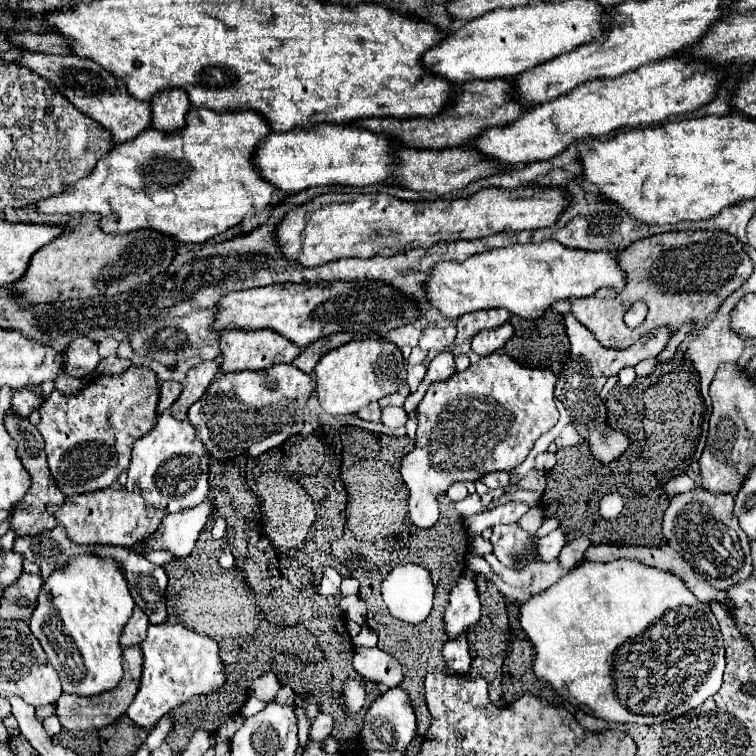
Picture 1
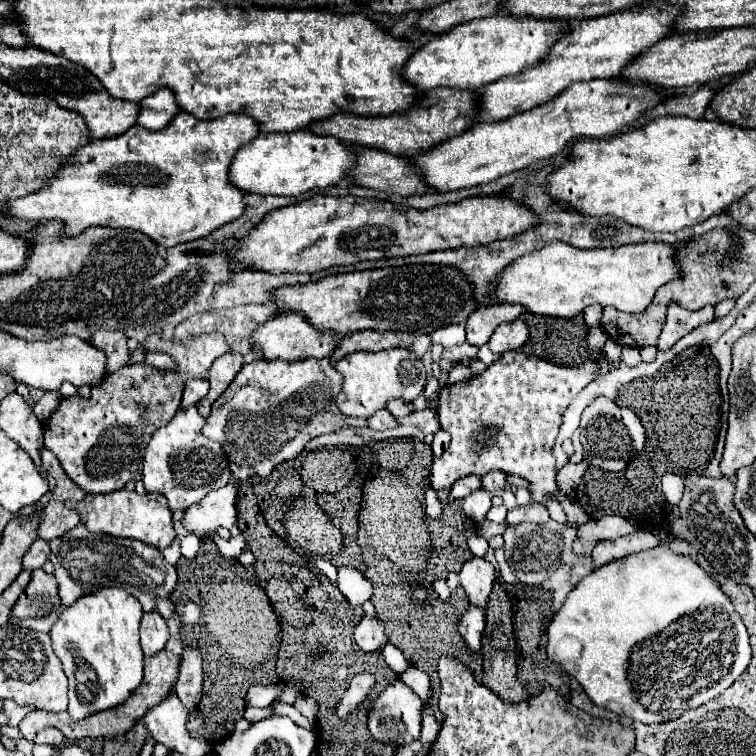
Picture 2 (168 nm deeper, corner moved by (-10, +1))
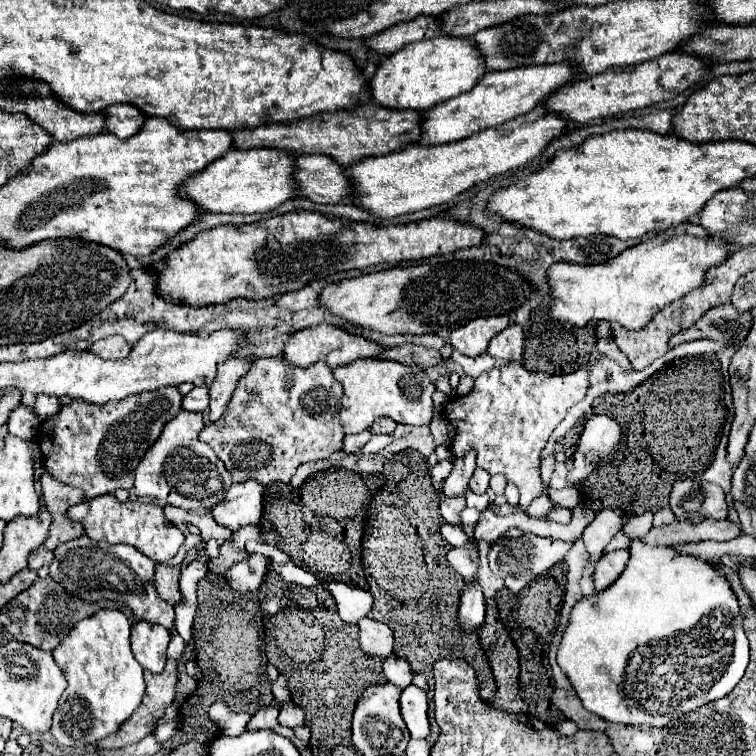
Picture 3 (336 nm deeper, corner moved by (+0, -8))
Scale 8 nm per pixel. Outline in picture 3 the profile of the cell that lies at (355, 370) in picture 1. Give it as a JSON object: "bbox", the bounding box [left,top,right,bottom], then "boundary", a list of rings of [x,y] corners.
{"bbox":[334,358,436,434],"boundary":[[[370,358],[338,366],[334,370],[334,378],[344,386],[342,408],[340,408],[340,422],[344,434],[364,432],[374,424],[374,420],[382,416],[392,418],[398,424],[410,424],[410,426],[430,424],[434,416],[432,392],[436,388],[420,366],[404,366],[392,360]]]}

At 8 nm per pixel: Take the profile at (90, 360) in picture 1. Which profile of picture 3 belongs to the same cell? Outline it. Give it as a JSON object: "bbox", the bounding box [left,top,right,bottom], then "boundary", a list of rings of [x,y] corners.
{"bbox":[90,336,132,360],"boundary":[[[110,336],[104,340],[98,340],[90,352],[98,354],[104,360],[118,360],[118,358],[126,358],[128,352],[132,350],[132,346],[122,338],[122,336]]]}

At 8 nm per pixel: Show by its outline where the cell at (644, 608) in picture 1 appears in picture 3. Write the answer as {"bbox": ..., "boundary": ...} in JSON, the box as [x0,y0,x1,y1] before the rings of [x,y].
{"bbox":[558,509,748,726],"boundary":[[[648,509],[644,514],[630,517],[626,522],[626,526],[622,528],[622,532],[632,540],[630,546],[630,560],[626,564],[626,570],[622,572],[622,576],[604,592],[598,592],[594,596],[582,598],[570,614],[570,626],[564,632],[564,638],[560,642],[558,648],[558,664],[560,668],[566,672],[566,676],[570,678],[576,694],[580,696],[582,704],[596,716],[608,720],[608,722],[618,722],[618,724],[648,724],[648,726],[666,726],[672,718],[678,718],[680,714],[688,714],[700,706],[704,706],[706,702],[718,700],[726,694],[732,692],[732,688],[740,682],[740,678],[744,676],[744,670],[748,666],[748,640],[742,628],[742,614],[740,614],[740,604],[738,598],[734,596],[734,590],[730,588],[730,582],[726,580],[726,576],[722,572],[718,572],[714,568],[714,564],[700,560],[692,554],[682,554],[676,552],[670,546],[648,546],[642,544],[640,537],[644,536],[651,528],[654,513]]]}

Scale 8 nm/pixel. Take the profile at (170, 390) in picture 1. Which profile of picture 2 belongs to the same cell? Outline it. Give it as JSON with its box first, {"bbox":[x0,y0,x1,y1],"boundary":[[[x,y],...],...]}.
{"bbox":[180,379,208,409],"boundary":[[[188,379],[184,385],[184,395],[182,395],[182,407],[180,409],[188,409],[192,405],[196,405],[206,393],[208,393],[208,381],[206,379]]]}

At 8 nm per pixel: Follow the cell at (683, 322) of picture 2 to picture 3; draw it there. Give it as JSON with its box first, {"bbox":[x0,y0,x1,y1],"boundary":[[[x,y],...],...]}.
{"bbox":[670,304,752,348],"boundary":[[[722,304],[716,308],[710,308],[692,328],[676,334],[670,340],[670,348],[692,342],[698,338],[718,340],[718,342],[730,342],[732,348],[738,348],[742,340],[748,336],[752,326],[752,314],[750,312],[738,312],[734,304]]]}

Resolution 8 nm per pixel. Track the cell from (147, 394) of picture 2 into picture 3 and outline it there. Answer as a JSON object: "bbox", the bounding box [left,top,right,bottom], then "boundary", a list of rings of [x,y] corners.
{"bbox":[38,386,182,498],"boundary":[[[174,386],[142,392],[138,396],[128,396],[122,402],[102,406],[72,400],[68,406],[62,406],[58,414],[40,424],[38,444],[44,466],[62,484],[82,488],[86,498],[112,494],[118,488],[130,490],[138,462],[158,440],[166,422],[170,422],[180,410],[182,396]]]}

